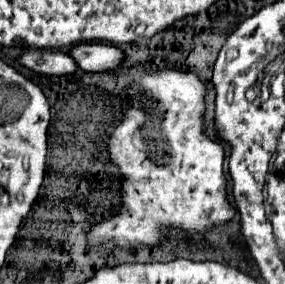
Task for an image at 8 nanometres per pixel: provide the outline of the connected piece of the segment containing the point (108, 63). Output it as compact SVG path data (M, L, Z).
M79 44L71 50L71 56L83 72L115 70L125 60L125 52L111 44Z

